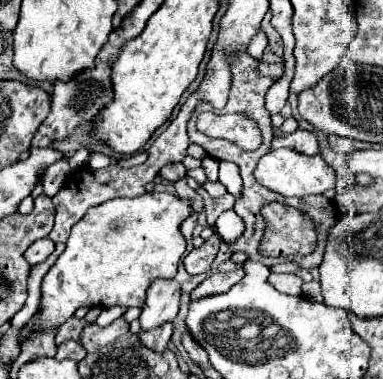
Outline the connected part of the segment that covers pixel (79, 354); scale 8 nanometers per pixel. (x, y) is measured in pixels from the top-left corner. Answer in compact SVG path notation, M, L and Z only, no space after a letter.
M70 339L70 341L64 341L62 345L58 345L58 353L54 355L58 361L60 359L74 359L74 361L80 361L82 357L84 357L84 347L78 343L78 341L74 341L74 339Z

